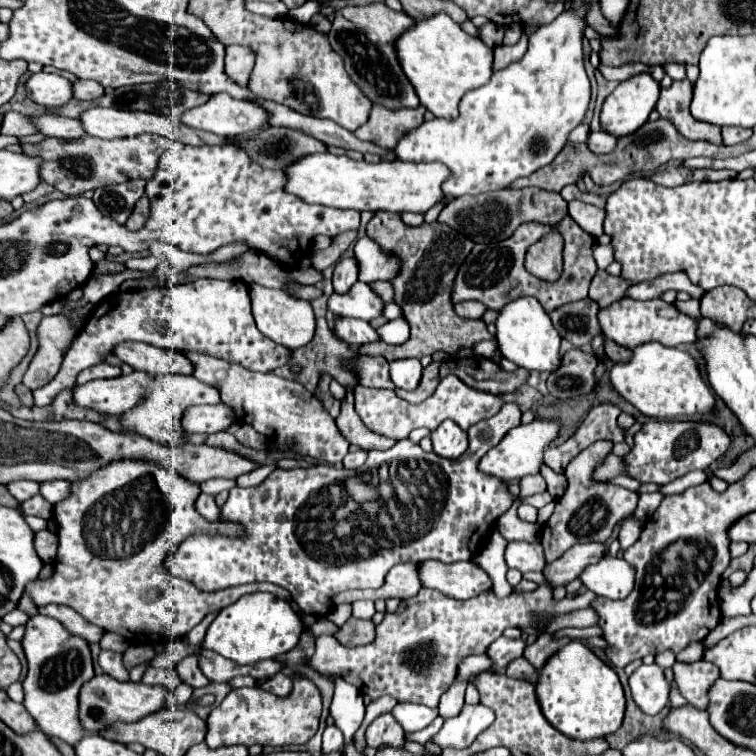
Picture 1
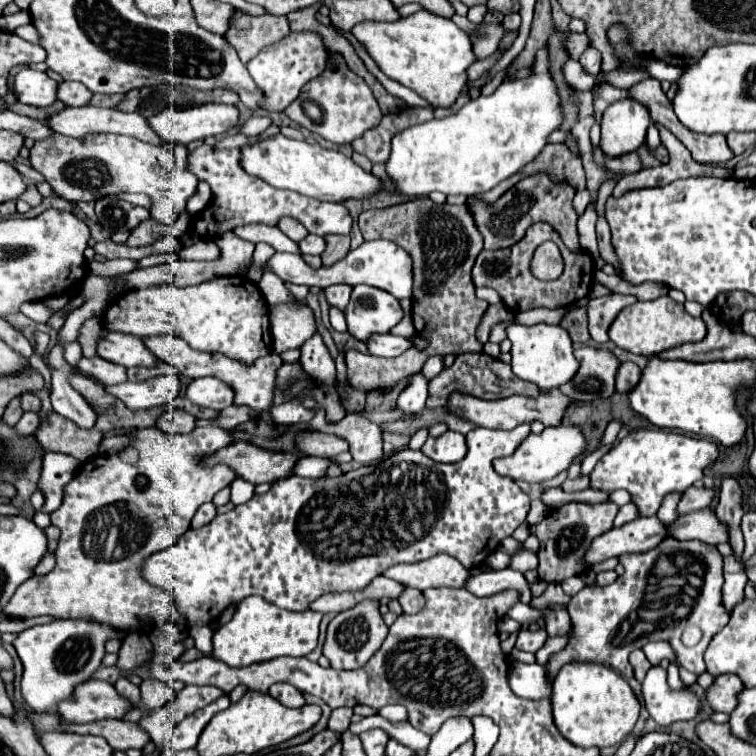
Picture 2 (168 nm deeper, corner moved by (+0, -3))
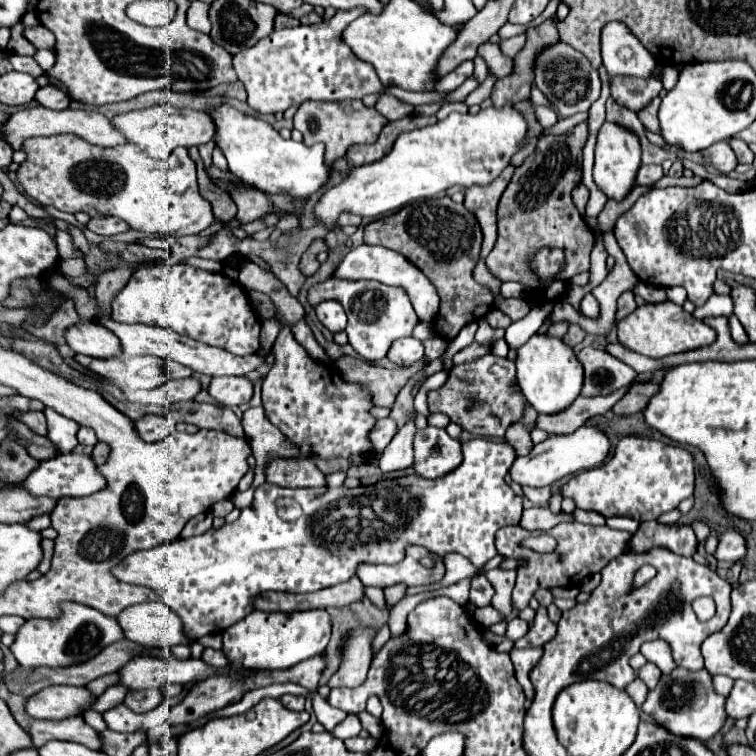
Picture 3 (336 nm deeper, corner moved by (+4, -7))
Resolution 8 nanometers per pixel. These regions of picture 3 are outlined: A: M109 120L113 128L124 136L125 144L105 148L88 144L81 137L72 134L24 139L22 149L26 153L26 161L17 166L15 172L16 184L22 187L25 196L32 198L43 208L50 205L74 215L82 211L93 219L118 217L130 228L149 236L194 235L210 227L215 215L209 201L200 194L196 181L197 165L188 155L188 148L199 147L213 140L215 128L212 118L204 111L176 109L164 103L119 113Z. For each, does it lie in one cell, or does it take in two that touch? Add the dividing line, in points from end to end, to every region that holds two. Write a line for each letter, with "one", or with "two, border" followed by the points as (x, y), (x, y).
A: two, border (125, 142), (135, 145), (147, 156), (157, 159), (166, 158), (178, 146), (187, 148)

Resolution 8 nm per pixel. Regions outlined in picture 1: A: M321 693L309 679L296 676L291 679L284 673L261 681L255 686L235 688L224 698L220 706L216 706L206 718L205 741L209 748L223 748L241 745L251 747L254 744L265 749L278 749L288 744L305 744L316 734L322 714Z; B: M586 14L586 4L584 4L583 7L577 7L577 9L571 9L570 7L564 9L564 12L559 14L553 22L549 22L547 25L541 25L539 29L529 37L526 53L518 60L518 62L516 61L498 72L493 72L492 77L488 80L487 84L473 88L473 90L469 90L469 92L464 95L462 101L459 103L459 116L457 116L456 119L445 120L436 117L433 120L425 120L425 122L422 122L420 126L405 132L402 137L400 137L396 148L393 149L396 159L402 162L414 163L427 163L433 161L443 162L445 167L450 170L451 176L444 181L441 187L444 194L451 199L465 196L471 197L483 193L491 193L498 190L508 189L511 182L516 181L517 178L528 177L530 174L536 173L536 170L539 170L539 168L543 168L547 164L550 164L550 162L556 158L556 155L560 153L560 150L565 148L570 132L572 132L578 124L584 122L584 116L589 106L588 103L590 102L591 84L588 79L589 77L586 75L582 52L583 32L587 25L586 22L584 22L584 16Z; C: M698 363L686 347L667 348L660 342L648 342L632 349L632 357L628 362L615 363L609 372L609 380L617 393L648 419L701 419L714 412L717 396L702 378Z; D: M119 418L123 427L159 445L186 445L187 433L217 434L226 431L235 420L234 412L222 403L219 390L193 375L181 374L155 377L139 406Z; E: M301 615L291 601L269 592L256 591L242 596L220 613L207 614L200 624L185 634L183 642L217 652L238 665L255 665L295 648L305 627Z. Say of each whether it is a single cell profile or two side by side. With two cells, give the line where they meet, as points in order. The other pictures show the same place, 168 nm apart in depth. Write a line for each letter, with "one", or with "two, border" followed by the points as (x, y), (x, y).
A: two, border (293, 679), (291, 691), (286, 696), (277, 695), (257, 684)
B: one
C: one
D: two, border (221, 403), (190, 405), (182, 413), (180, 420), (180, 425), (187, 432)
E: two, border (217, 613), (204, 632), (201, 646)

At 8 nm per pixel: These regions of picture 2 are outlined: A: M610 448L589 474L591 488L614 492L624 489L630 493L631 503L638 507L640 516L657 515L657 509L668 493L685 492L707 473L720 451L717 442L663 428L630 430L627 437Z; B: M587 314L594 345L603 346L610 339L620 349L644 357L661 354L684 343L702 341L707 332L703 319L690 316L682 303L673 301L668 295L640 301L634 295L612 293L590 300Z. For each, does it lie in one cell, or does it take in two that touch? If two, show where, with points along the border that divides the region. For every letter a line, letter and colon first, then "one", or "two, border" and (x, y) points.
A: one
B: two, border (639, 300), (626, 306), (610, 322), (607, 329), (609, 338)

